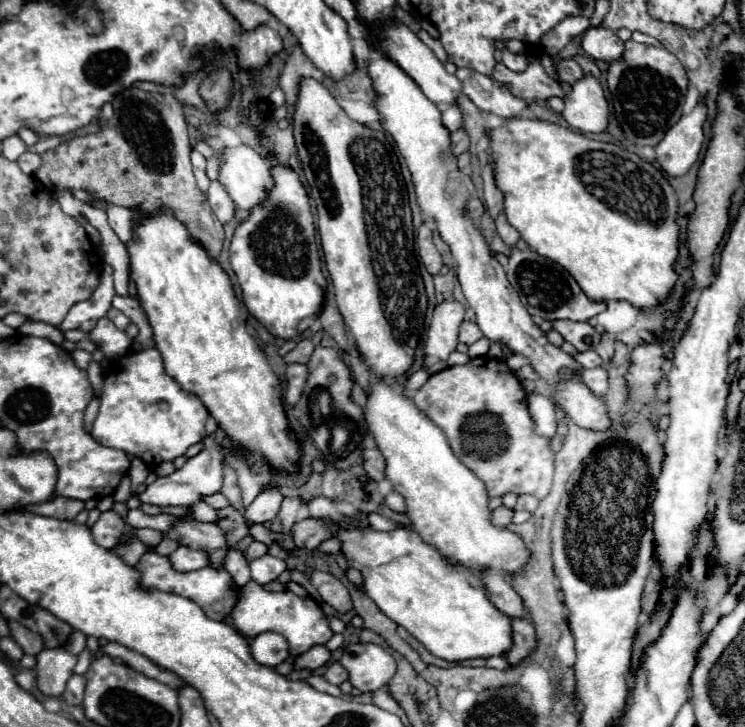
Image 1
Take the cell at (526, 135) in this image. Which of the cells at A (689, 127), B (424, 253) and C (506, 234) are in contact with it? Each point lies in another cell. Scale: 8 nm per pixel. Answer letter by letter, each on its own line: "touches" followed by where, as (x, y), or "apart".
A: touches (663, 171)
B: apart
C: touches (512, 225)

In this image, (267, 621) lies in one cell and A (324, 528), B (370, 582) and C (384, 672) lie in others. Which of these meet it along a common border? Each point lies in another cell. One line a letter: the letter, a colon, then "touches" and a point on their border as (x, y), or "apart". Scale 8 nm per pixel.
A: apart
B: apart
C: apart

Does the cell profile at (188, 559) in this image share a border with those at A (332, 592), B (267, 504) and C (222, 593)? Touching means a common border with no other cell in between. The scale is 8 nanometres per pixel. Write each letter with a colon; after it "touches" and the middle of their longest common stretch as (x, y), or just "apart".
A: apart
B: apart
C: touches (184, 571)

